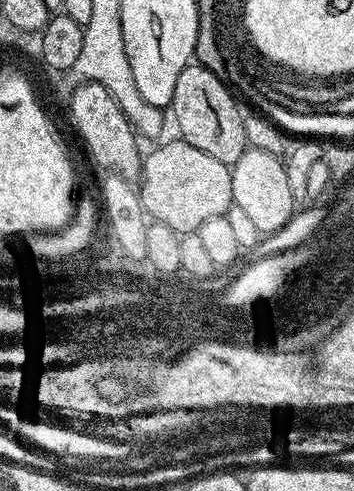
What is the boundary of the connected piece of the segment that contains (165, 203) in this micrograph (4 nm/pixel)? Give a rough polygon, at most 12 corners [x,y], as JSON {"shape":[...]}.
{"shape":[[183,139],[145,156],[144,212],[183,235],[232,208],[231,168]]}

